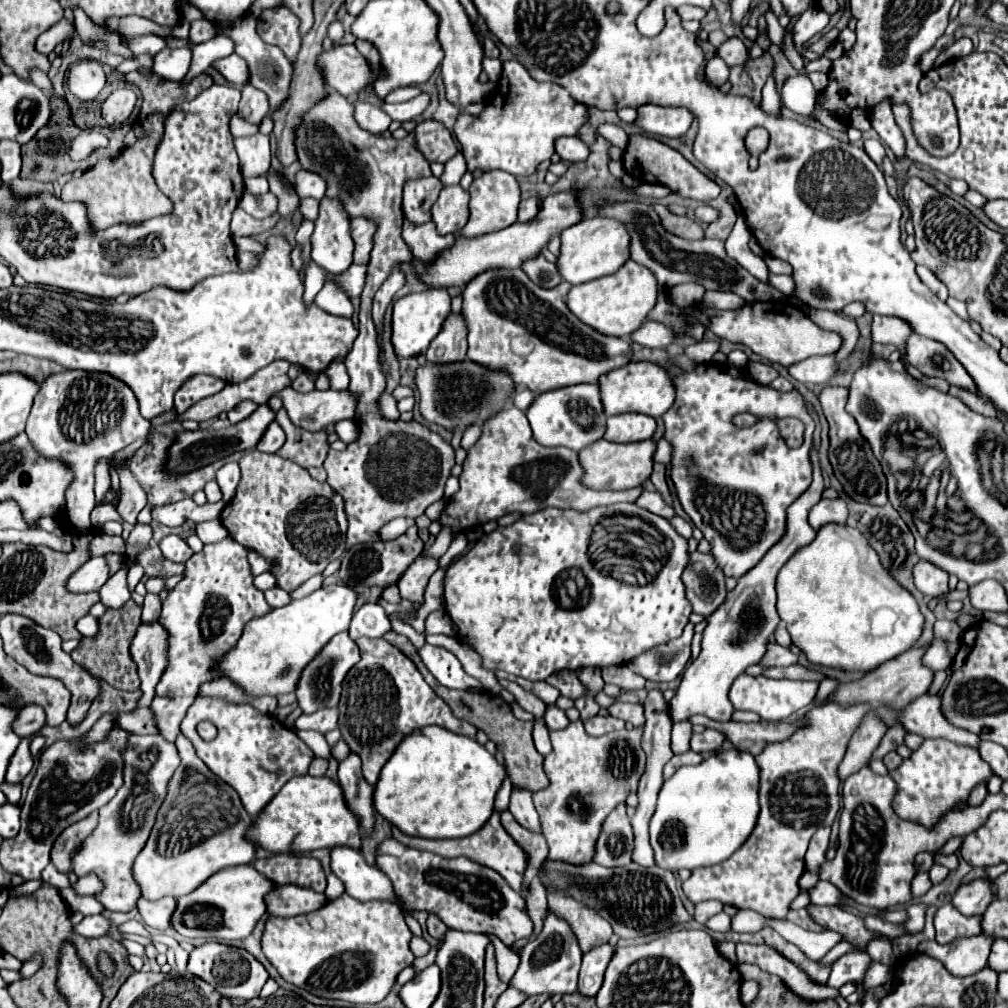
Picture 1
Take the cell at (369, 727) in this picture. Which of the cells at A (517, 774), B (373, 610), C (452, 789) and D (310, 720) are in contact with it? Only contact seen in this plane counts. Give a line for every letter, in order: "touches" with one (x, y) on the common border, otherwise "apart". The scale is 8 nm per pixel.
A: touches (429, 684)
B: touches (369, 636)
C: touches (413, 732)
D: touches (337, 717)

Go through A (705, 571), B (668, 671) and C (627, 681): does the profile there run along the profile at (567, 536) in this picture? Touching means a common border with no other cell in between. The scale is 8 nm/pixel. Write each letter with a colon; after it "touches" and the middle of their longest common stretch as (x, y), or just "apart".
A: touches (684, 584)
B: touches (660, 645)
C: touches (613, 665)

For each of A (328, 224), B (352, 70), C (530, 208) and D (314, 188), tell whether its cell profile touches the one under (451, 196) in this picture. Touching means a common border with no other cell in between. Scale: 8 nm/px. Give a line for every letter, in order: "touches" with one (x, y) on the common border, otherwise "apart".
A: apart
B: apart
C: apart
D: apart

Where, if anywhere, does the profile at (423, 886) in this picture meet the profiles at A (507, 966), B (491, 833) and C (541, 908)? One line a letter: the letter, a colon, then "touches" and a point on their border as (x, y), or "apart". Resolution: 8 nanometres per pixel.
A: touches (500, 939)
B: touches (467, 858)
C: touches (529, 918)

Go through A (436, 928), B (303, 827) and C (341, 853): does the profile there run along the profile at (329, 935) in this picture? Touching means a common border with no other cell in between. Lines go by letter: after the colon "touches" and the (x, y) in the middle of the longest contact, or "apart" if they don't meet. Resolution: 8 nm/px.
A: apart
B: apart
C: touches (373, 900)

